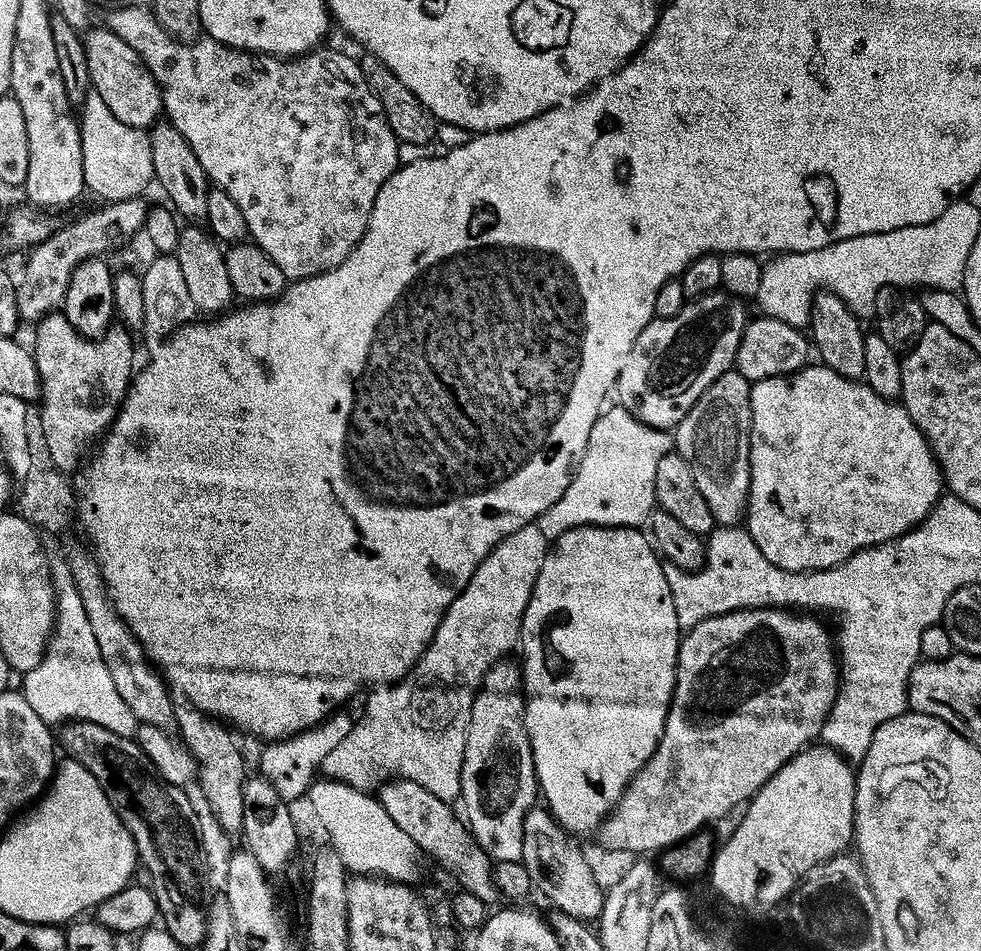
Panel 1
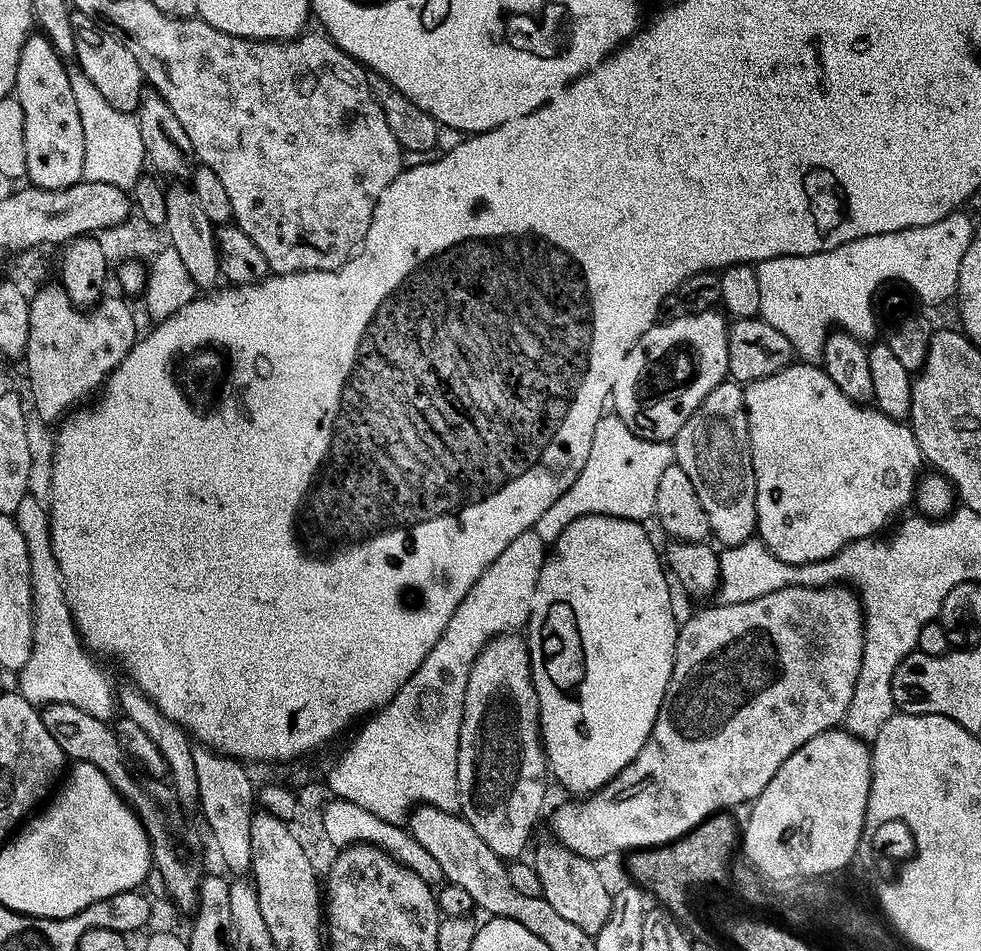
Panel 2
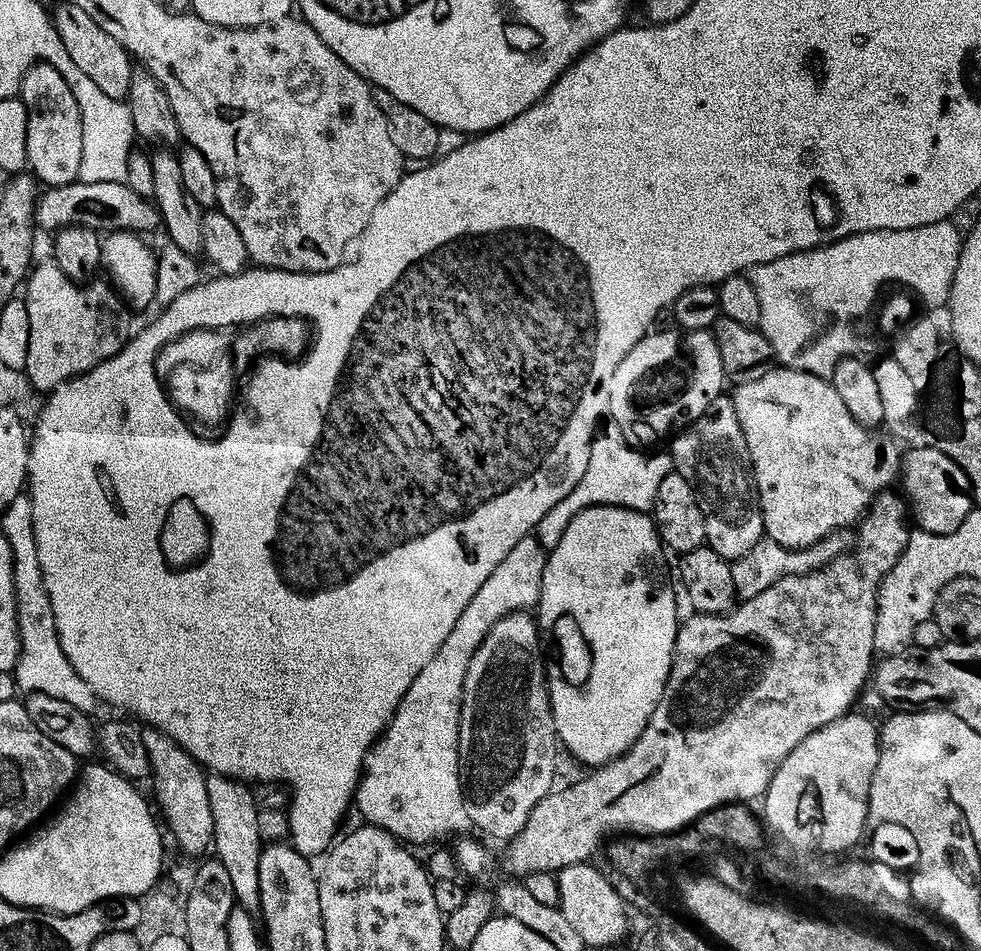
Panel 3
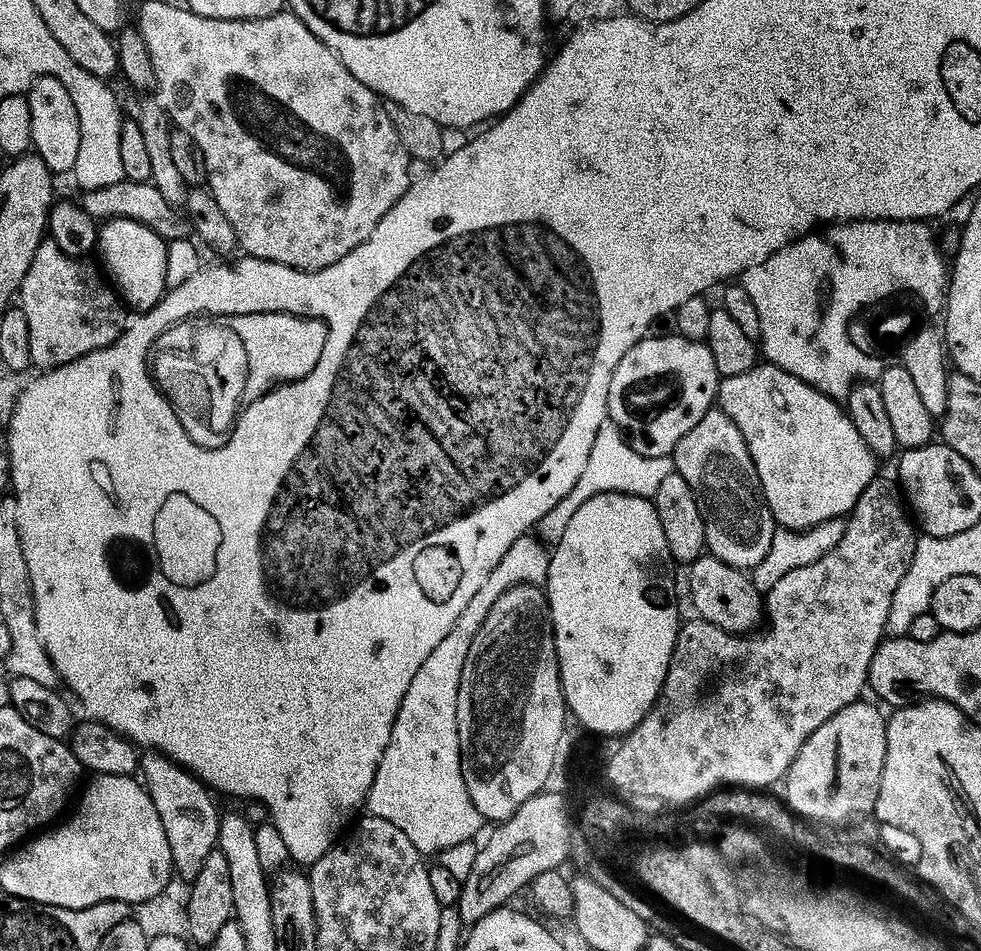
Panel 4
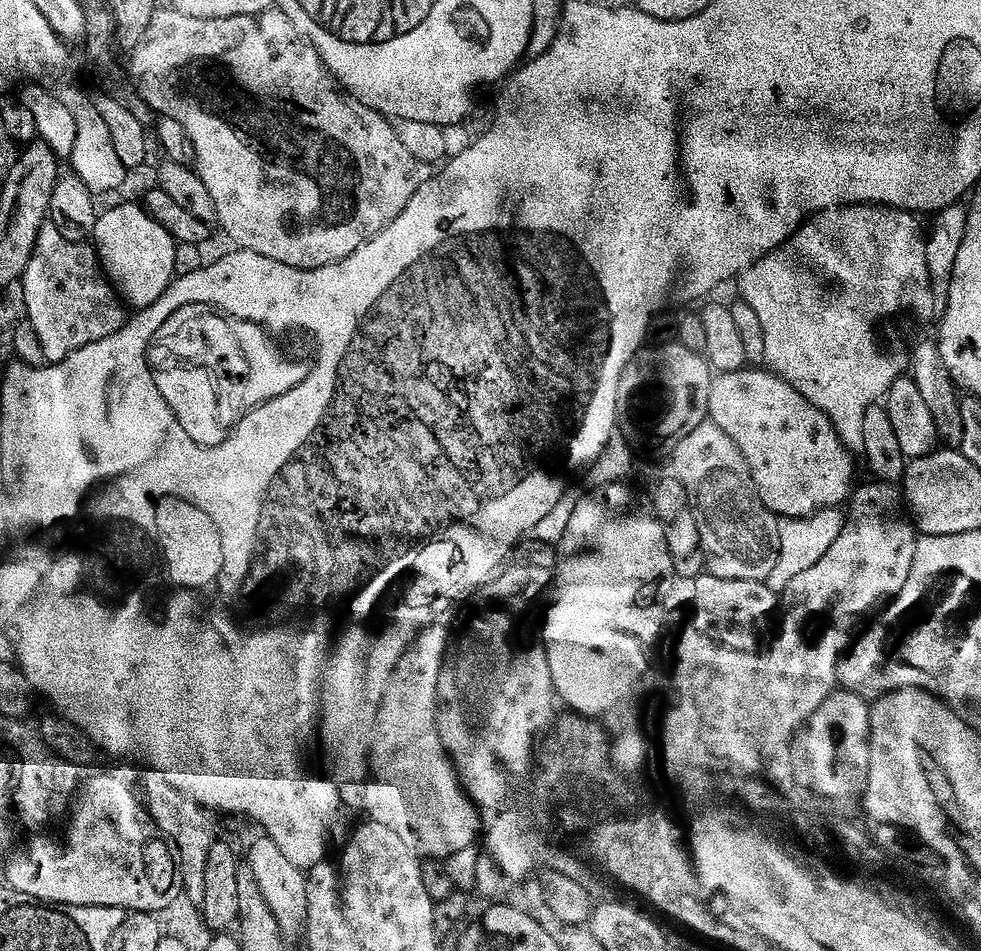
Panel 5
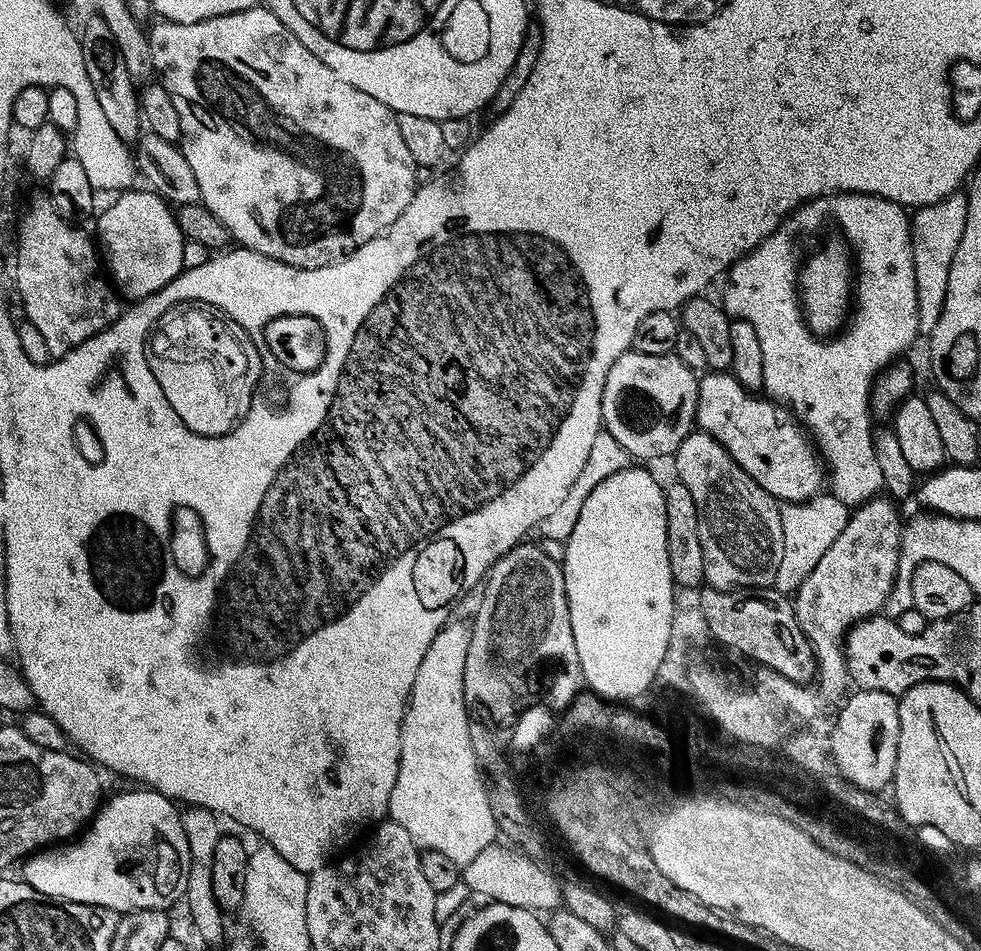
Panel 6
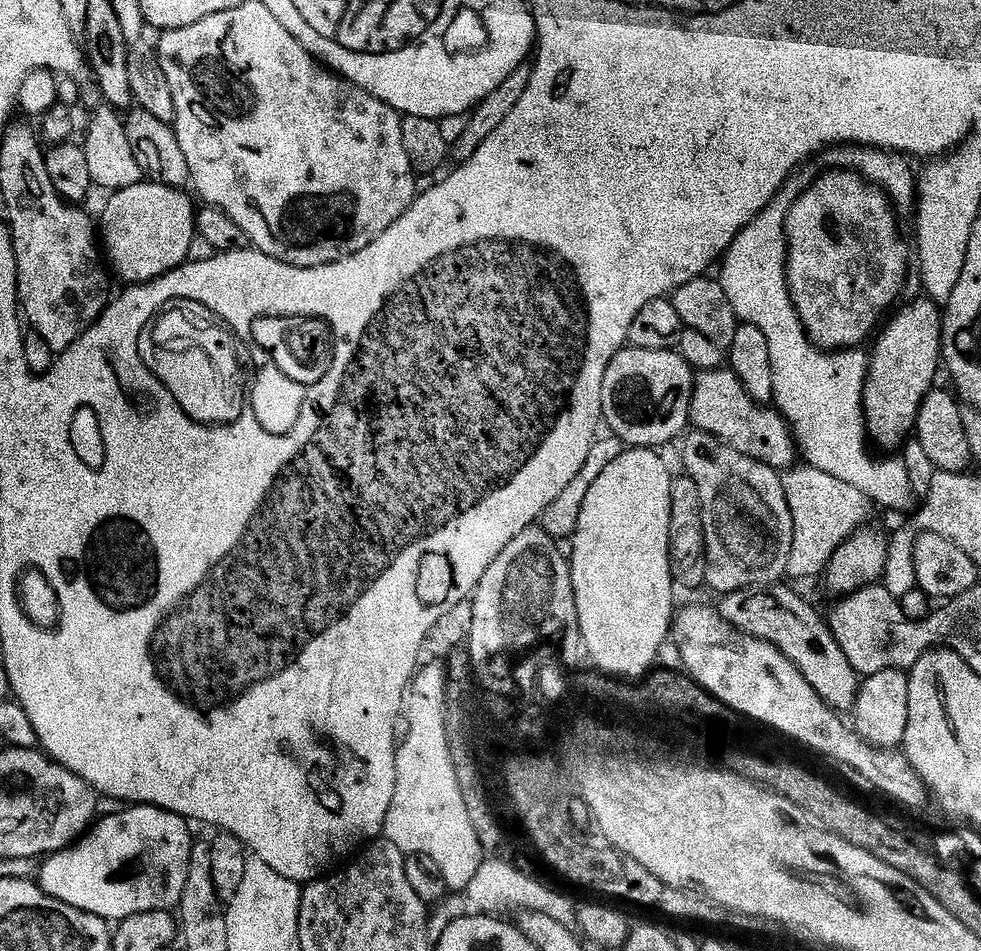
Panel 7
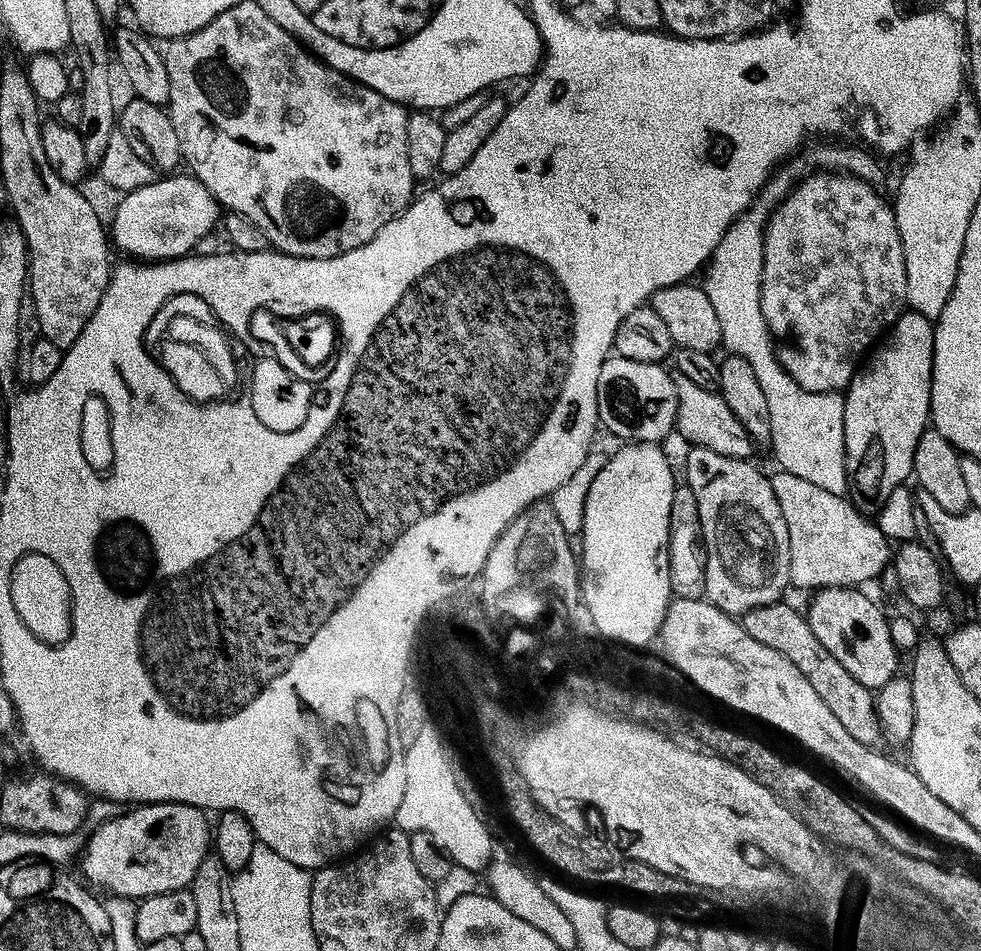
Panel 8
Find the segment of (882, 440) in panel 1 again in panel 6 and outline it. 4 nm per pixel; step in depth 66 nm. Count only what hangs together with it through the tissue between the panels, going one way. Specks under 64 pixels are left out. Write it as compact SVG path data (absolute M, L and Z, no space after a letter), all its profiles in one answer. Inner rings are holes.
M728 370L705 371L699 381L695 427L717 440L732 455L734 462L742 466L742 470L746 470L746 474L750 474L758 486L762 486L762 490L766 490L778 502L811 500L821 491L820 483L823 485L826 480L821 457L811 439L802 431L801 425L781 405L771 398L743 388Z

